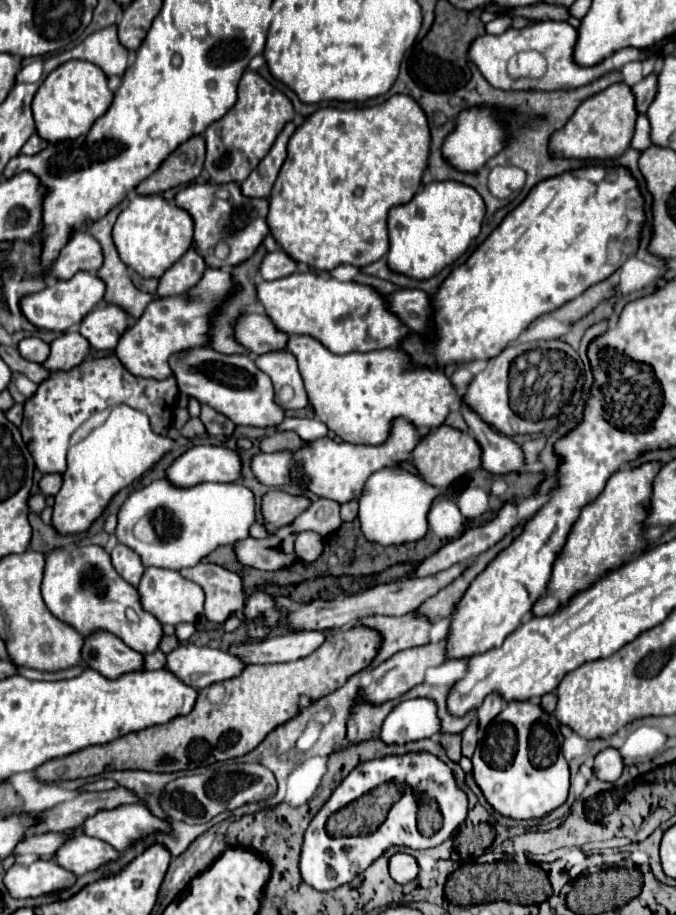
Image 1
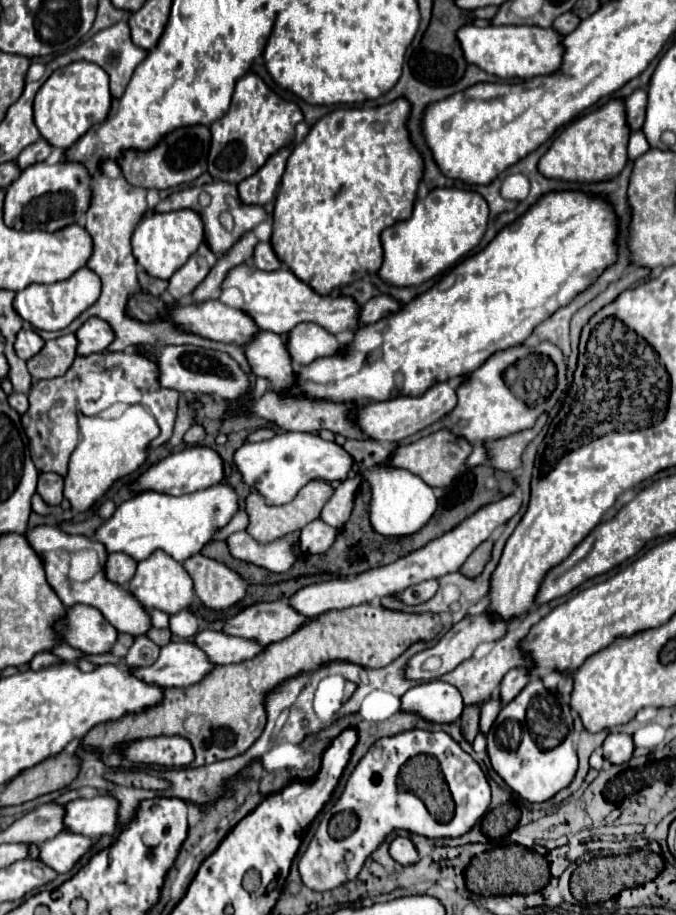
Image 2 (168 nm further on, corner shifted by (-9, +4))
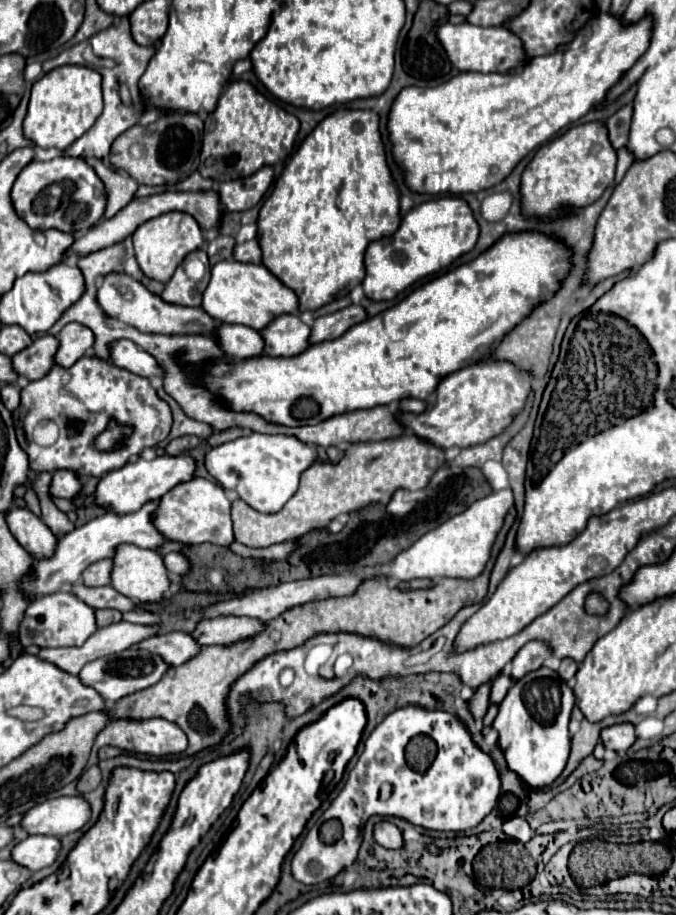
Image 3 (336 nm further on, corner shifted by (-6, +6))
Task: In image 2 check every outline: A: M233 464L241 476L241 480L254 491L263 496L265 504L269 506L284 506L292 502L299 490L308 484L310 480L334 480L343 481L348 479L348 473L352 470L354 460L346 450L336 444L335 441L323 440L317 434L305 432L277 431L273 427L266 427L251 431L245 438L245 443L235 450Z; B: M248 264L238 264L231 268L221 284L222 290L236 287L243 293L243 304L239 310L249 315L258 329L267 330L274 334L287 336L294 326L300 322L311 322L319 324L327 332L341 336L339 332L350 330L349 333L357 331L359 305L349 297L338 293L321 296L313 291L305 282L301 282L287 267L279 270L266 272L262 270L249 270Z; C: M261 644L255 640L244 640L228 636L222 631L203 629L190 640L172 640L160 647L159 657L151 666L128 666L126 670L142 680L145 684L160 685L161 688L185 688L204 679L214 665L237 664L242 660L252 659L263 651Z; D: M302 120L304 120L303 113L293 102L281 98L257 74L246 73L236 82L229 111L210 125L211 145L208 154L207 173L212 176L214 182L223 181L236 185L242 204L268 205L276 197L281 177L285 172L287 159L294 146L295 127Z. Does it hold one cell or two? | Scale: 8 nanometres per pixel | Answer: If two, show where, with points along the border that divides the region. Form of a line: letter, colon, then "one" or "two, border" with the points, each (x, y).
A: two, border (277, 432), (268, 439), (245, 442)
B: one
C: two, border (188, 640), (192, 641), (213, 665)
D: two, border (292, 146), (281, 147), (256, 171), (236, 185)

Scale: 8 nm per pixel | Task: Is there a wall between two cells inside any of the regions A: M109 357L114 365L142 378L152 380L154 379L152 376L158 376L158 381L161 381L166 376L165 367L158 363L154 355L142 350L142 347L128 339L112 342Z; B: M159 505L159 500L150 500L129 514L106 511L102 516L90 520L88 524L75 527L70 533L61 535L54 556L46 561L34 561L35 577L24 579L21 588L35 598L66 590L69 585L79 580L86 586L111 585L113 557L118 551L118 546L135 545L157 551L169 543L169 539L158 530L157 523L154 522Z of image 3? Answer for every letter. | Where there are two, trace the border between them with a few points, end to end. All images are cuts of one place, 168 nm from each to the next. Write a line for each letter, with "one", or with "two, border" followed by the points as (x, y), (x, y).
A: one
B: two, border (112, 558), (104, 557), (94, 561), (81, 574), (82, 579)

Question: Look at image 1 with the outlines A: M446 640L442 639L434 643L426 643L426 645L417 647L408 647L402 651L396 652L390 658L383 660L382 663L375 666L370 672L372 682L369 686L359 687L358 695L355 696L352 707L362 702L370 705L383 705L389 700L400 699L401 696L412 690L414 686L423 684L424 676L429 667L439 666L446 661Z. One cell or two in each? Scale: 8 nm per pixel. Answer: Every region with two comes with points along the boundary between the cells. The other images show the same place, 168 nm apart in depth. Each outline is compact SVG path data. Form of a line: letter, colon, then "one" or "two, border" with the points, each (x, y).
A: one

